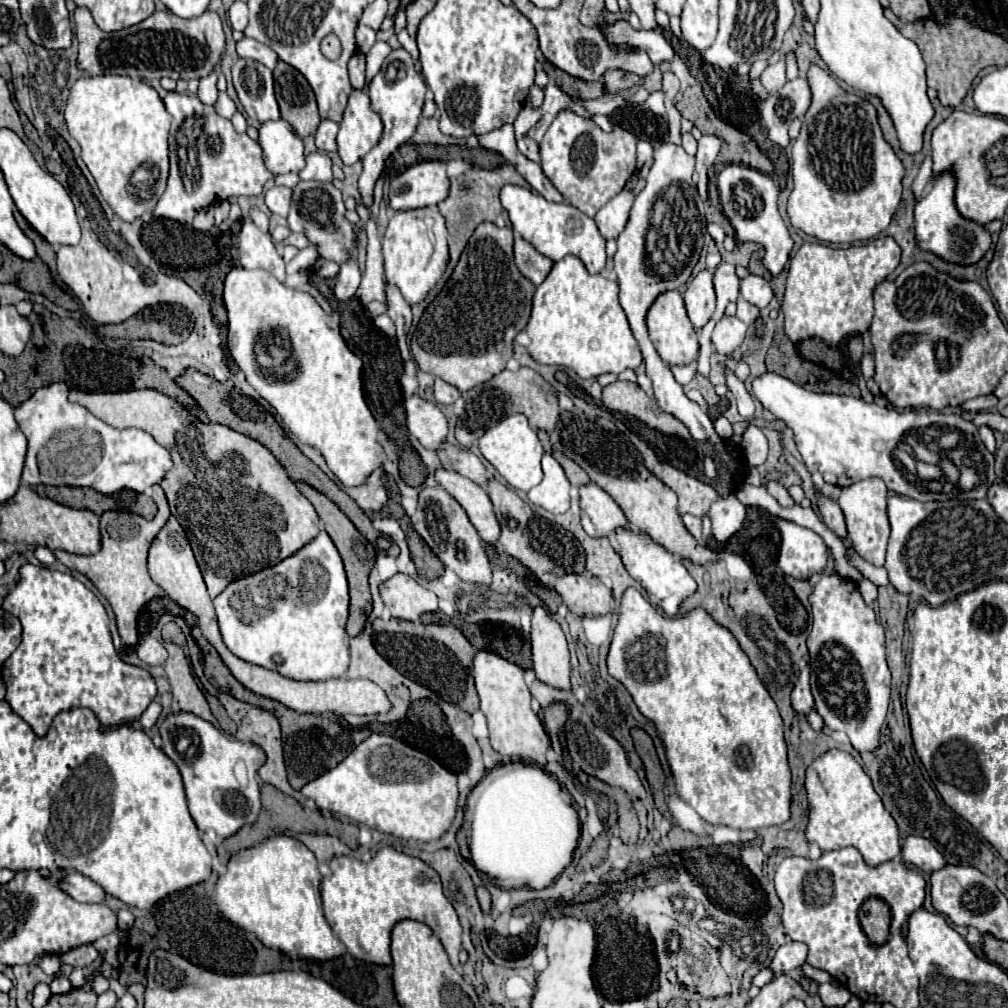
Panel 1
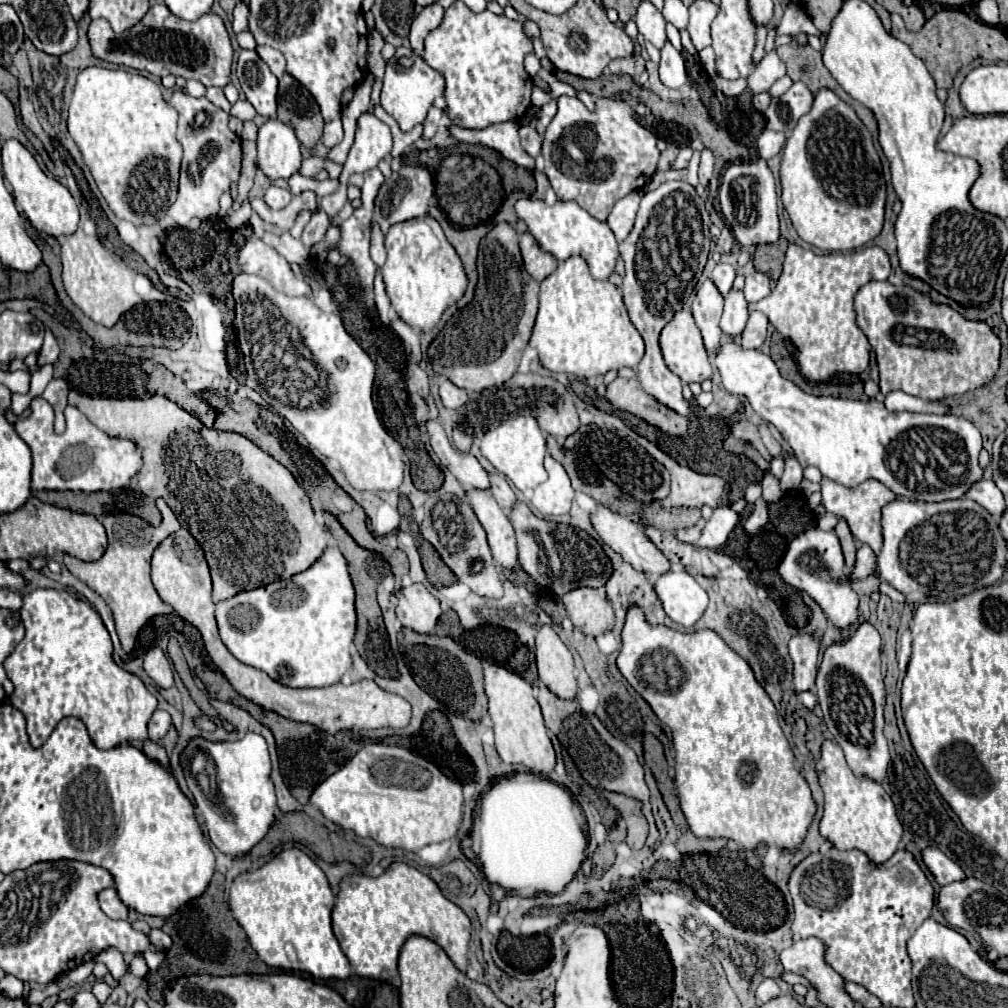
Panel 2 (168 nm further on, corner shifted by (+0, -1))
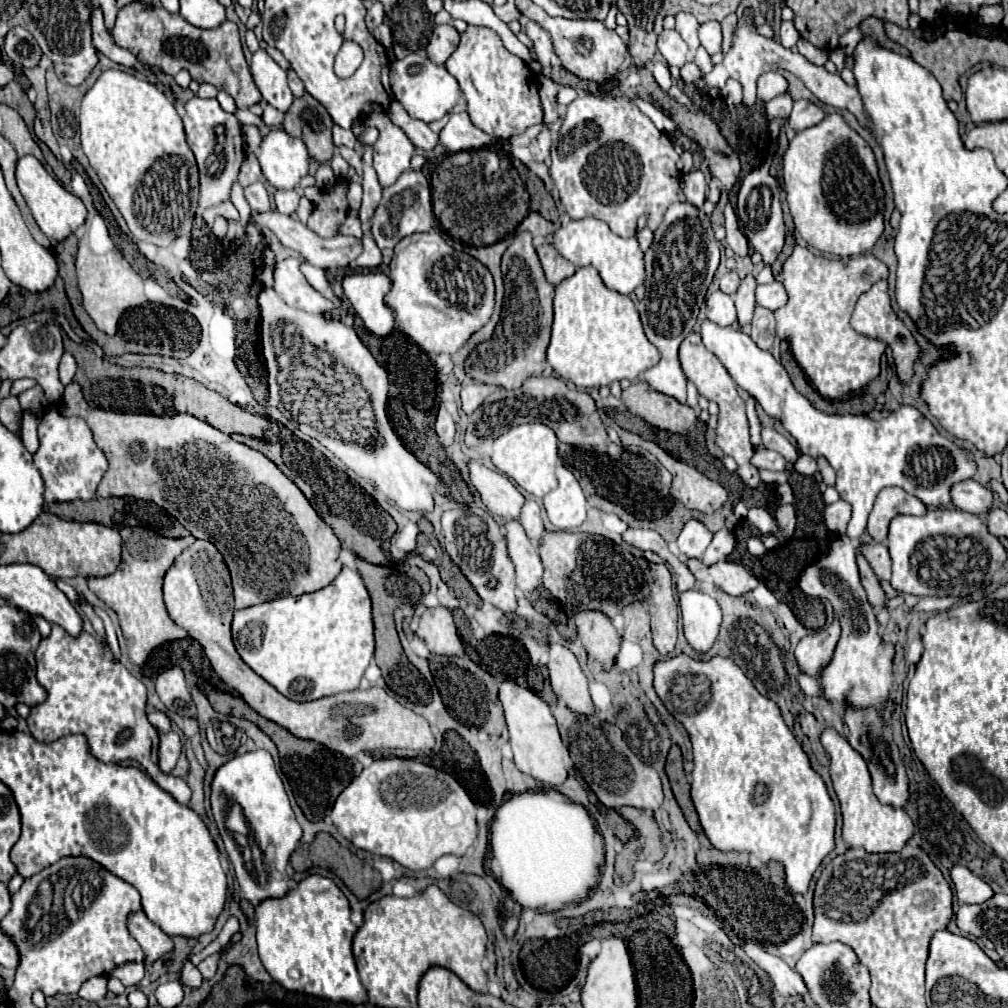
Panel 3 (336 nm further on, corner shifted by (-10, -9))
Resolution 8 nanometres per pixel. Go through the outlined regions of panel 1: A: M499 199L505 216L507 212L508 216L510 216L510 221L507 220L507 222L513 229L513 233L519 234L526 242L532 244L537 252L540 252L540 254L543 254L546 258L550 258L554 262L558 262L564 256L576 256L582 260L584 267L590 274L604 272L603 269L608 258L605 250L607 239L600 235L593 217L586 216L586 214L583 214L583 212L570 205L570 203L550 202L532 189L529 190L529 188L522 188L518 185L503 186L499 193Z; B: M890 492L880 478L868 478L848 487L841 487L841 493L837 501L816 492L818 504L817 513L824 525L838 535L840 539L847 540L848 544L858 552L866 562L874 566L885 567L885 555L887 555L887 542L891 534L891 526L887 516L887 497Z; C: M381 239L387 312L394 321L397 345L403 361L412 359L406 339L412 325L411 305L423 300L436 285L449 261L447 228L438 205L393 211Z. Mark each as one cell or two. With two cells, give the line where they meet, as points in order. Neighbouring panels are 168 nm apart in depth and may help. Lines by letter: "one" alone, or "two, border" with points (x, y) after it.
A: one
B: two, border (837, 501), (836, 503), (843, 513), (847, 539)
C: two, border (385, 281), (394, 285), (410, 305)

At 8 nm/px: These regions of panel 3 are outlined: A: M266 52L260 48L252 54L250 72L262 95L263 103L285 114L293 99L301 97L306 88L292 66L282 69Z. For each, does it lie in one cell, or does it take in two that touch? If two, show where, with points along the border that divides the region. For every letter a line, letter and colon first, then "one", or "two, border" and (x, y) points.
A: two, border (286, 70), (286, 82), (294, 98)

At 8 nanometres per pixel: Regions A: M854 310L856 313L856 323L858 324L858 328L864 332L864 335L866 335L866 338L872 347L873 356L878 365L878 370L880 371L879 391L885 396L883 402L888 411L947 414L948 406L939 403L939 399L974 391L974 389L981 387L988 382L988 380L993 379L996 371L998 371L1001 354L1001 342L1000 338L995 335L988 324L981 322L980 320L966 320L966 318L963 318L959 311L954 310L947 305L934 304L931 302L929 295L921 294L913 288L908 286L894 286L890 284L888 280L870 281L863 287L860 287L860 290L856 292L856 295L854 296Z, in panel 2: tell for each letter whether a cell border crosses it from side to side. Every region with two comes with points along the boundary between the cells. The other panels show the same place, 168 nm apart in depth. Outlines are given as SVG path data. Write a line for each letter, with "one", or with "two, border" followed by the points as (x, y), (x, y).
A: two, border (884, 395), (890, 390), (898, 389), (920, 398), (936, 399), (938, 401)

